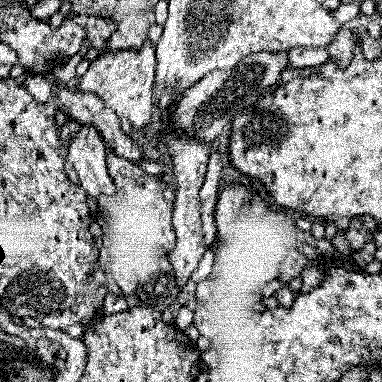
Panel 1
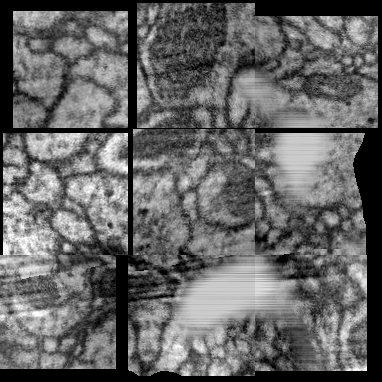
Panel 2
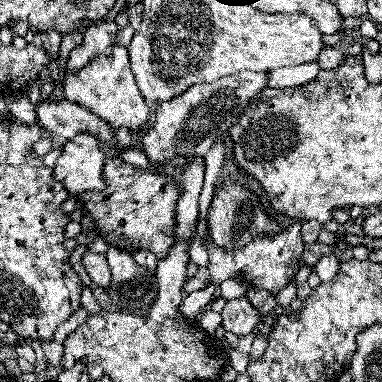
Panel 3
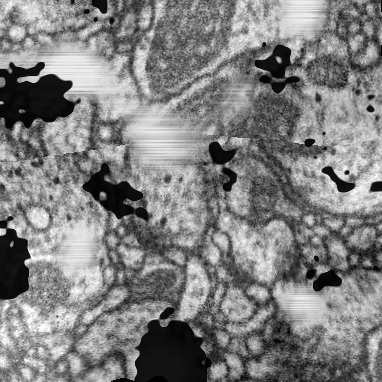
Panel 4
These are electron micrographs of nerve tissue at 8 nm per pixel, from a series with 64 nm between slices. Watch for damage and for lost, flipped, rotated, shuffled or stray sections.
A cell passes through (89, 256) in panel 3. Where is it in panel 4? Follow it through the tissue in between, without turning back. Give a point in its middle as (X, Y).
(132, 259)

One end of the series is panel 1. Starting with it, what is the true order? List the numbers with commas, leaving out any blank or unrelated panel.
1, 3, 4, 2

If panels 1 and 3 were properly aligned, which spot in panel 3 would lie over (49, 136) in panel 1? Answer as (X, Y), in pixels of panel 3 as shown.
(39, 153)

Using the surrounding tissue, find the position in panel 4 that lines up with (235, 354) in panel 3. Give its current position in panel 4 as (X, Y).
(230, 348)

